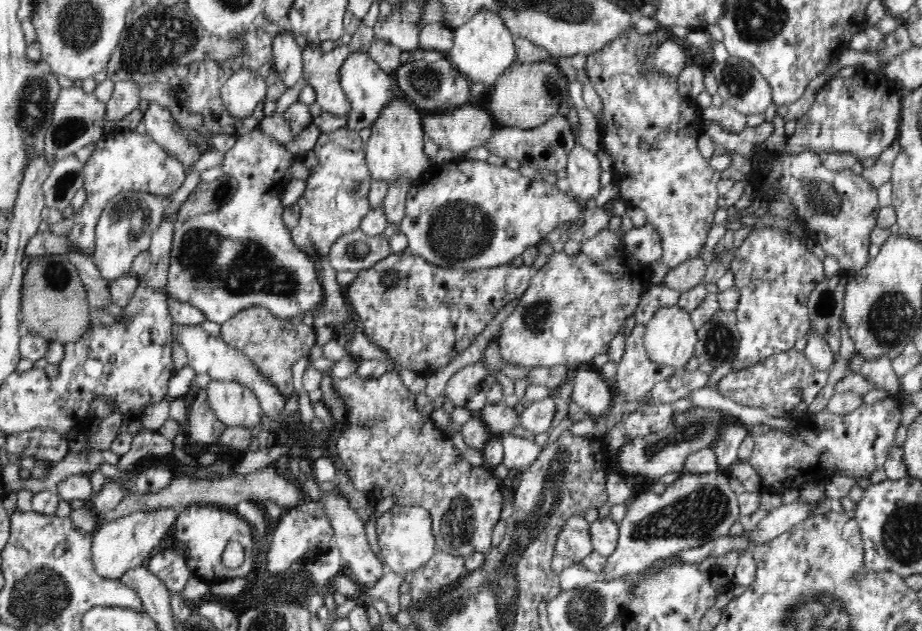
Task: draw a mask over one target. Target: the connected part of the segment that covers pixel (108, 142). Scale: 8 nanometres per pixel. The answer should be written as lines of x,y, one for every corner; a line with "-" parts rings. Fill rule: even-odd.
114,130
104,134
96,143
96,150
83,165
85,181
83,184
87,198
80,210
74,212
74,226
67,236
68,240
76,243
80,252
92,255
95,248
95,229
100,216
107,204
118,193
136,191
156,195
157,198
170,198
186,176
186,168
176,156
173,156
165,146
160,146
151,134
143,136
136,131

